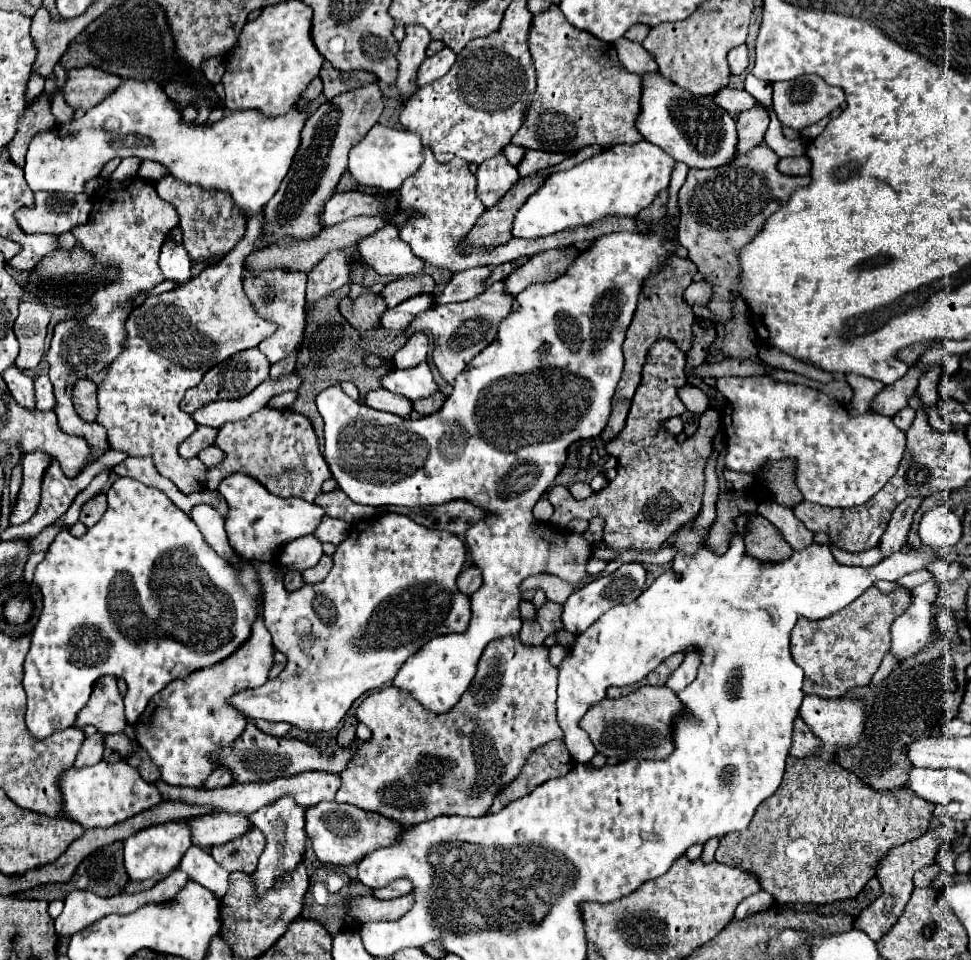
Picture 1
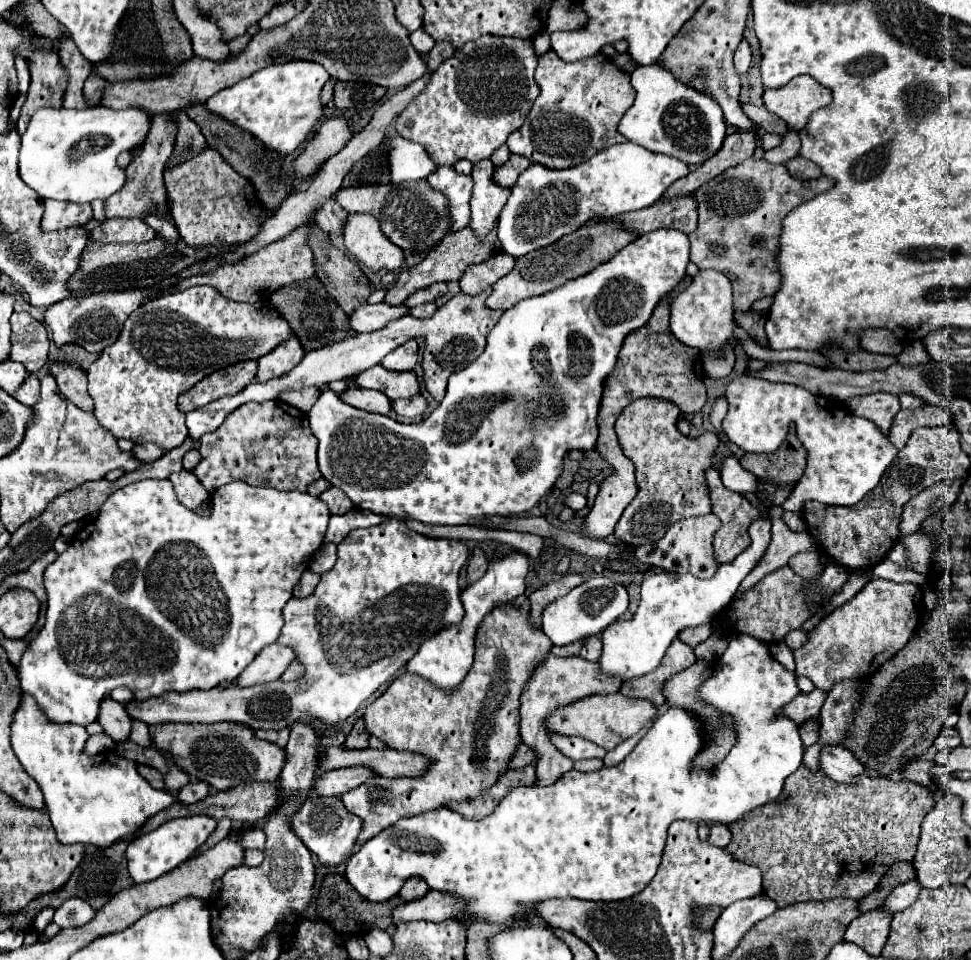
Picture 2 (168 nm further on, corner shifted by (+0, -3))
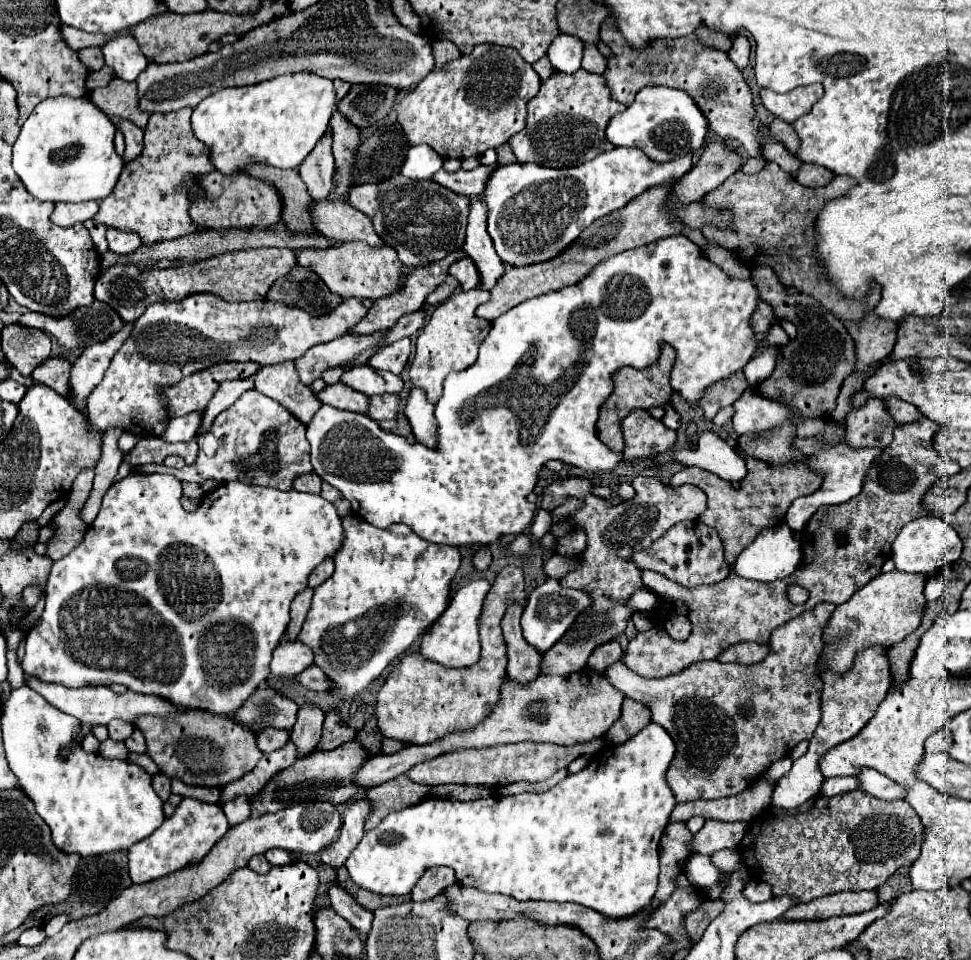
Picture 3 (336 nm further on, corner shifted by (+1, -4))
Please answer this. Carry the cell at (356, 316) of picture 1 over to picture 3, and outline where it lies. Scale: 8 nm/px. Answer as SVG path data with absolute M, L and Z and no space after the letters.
M250 163L246 165L244 171L250 177L266 181L278 189L282 199L282 221L286 223L286 227L290 227L290 231L310 233L310 235L318 233L312 227L312 215L310 215L314 199L310 199L306 185L302 183L296 169L276 169L270 165Z

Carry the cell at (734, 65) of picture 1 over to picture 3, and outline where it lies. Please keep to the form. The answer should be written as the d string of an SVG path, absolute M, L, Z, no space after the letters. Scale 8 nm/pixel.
M742 35L734 37L734 43L732 43L732 49L728 51L728 57L738 69L744 69L748 65L748 57L750 57L750 43L748 43L748 39L742 37Z

